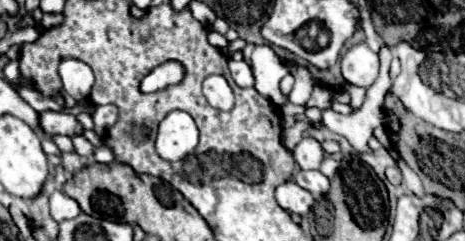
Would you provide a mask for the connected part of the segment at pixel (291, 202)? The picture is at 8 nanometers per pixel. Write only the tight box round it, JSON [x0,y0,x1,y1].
[275,182,313,216]

